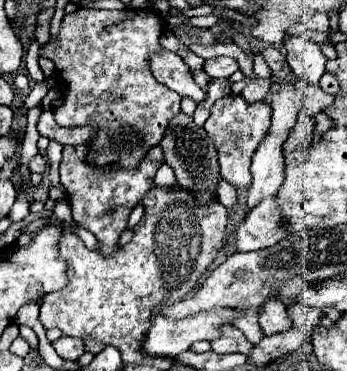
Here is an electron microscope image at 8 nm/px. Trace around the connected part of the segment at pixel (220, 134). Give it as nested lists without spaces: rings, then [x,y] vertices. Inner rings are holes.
[[[239,94],[219,98],[213,104],[211,116],[209,116],[209,136],[217,138],[215,148],[219,152],[219,164],[221,164],[221,176],[235,188],[247,188],[251,182],[251,156],[257,150],[259,142],[265,138],[271,122],[271,108],[267,102],[249,106]]]

